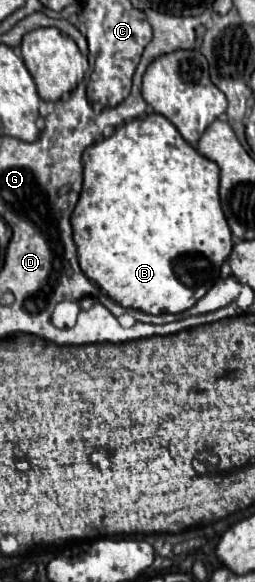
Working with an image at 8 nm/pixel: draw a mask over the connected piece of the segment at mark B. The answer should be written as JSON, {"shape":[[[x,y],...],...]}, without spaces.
{"shape":[[[151,113],[143,119],[133,119],[125,125],[121,125],[109,139],[99,141],[97,145],[91,145],[83,153],[83,169],[85,169],[85,179],[83,179],[83,191],[77,201],[77,207],[71,217],[73,225],[73,239],[77,245],[77,259],[81,271],[95,281],[115,303],[127,309],[139,309],[151,315],[161,315],[161,313],[183,313],[185,309],[193,307],[217,281],[219,281],[219,269],[223,261],[229,257],[233,249],[233,235],[227,225],[227,219],[221,209],[219,201],[219,167],[209,161],[207,157],[199,155],[175,129],[171,121],[167,121],[163,115]]]}

